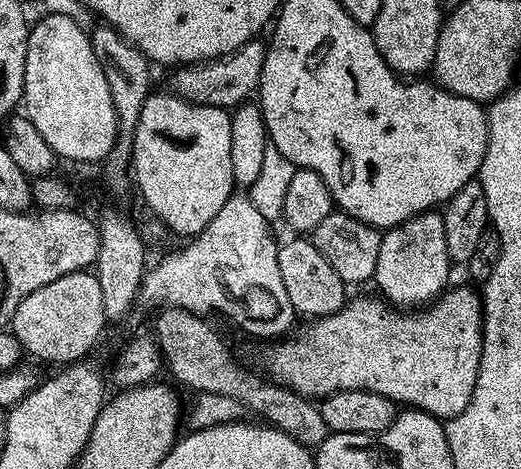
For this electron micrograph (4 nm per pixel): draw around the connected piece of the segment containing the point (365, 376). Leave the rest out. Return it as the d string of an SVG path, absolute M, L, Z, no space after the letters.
M453 287L425 309L395 309L381 297L351 298L334 315L315 318L307 322L307 327L299 326L285 341L263 346L265 374L279 387L289 387L311 401L321 401L337 391L371 391L393 399L395 404L427 411L443 421L454 419L466 408L476 389L482 356L482 300L477 290Z

